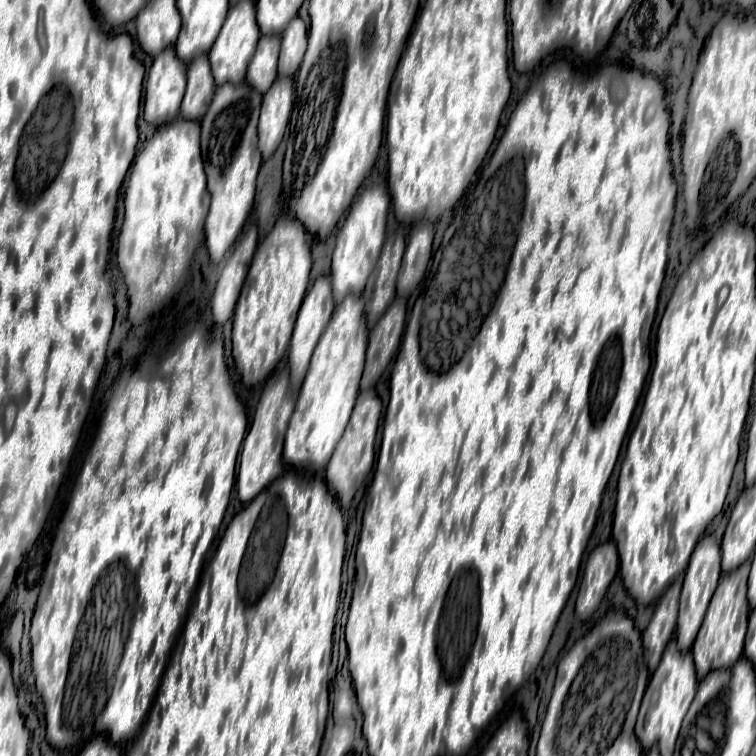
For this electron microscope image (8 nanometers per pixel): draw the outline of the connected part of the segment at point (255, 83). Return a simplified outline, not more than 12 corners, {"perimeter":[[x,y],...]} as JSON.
{"perimeter":[[260,37],[248,83],[266,93],[276,79],[280,39]]}

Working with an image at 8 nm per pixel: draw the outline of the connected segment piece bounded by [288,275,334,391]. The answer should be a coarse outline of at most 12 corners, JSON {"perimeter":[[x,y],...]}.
{"perimeter":[[330,275],[306,293],[288,347],[292,389],[332,315]]}

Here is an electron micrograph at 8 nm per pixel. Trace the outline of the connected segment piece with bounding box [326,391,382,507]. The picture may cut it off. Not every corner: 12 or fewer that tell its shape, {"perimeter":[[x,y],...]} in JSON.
{"perimeter":[[360,391],[326,465],[342,507],[374,463],[382,403]]}

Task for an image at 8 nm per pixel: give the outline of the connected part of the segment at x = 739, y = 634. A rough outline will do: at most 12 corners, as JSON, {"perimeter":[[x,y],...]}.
{"perimeter":[[750,565],[720,577],[692,645],[696,675],[742,655]]}

